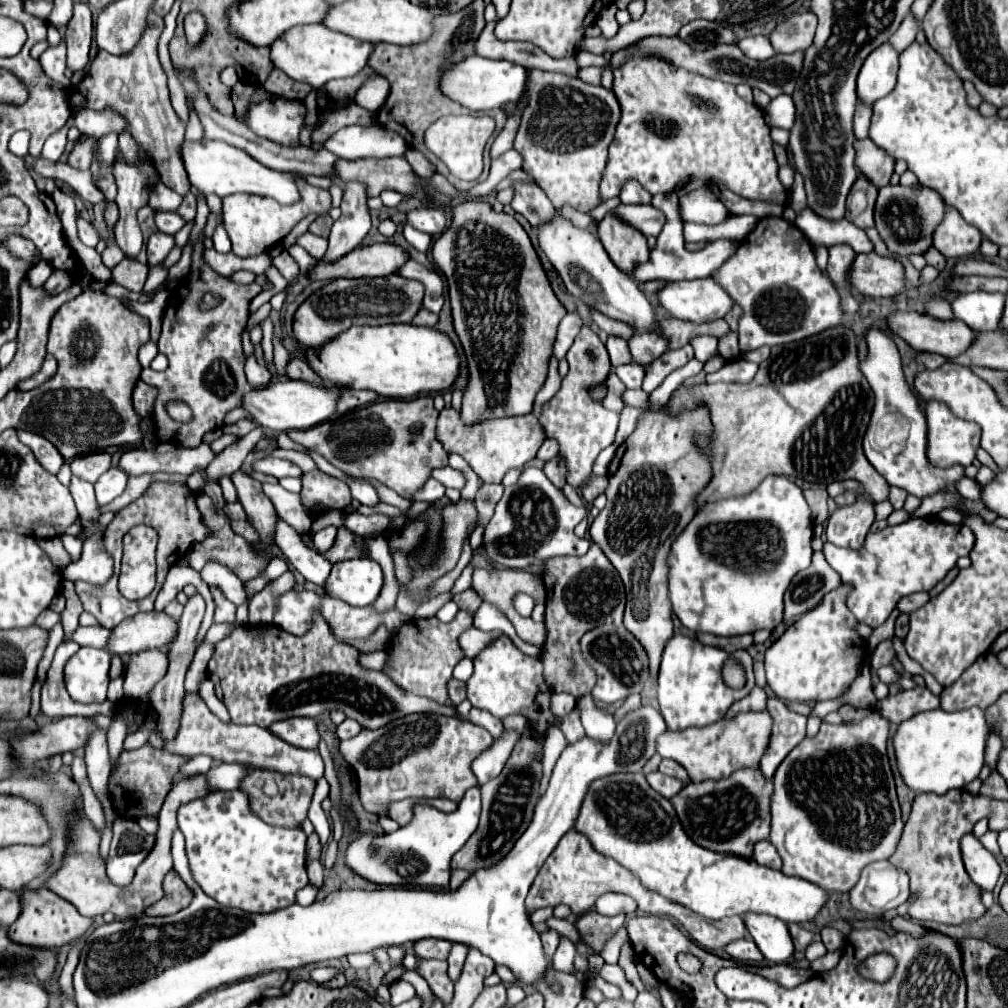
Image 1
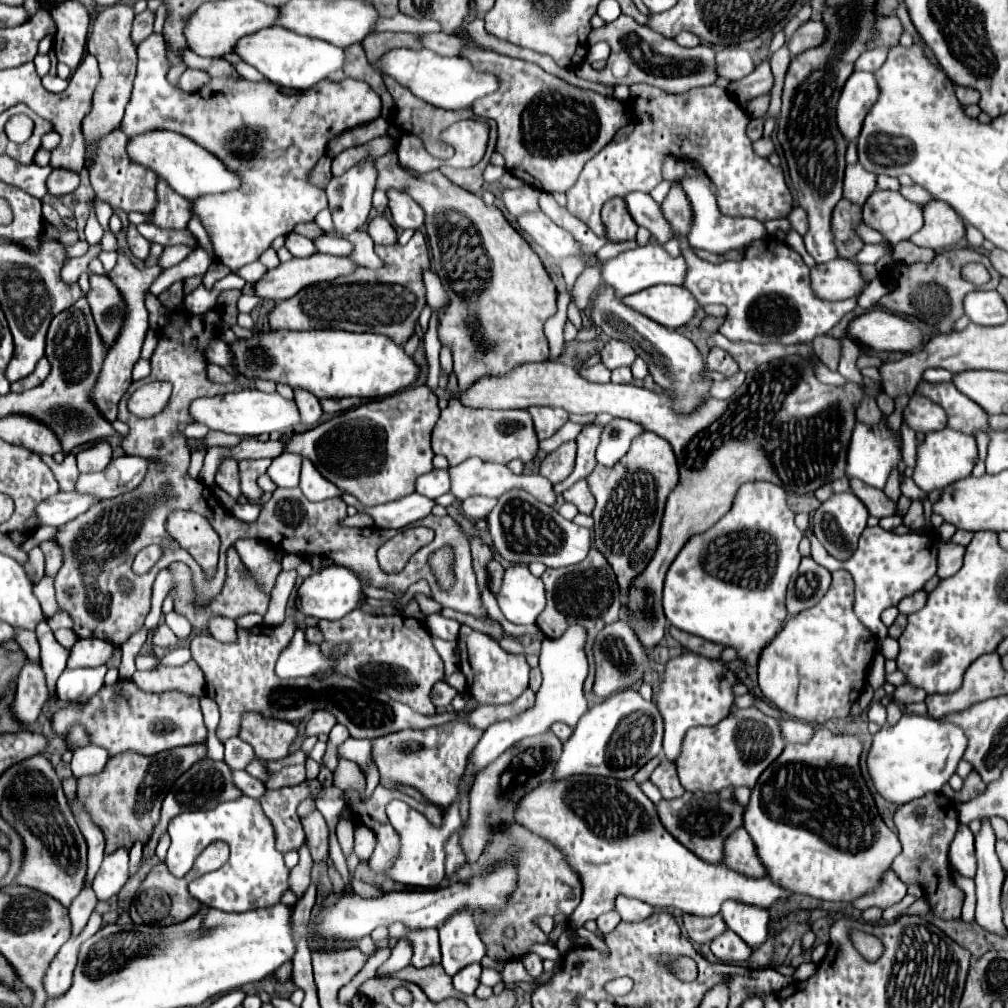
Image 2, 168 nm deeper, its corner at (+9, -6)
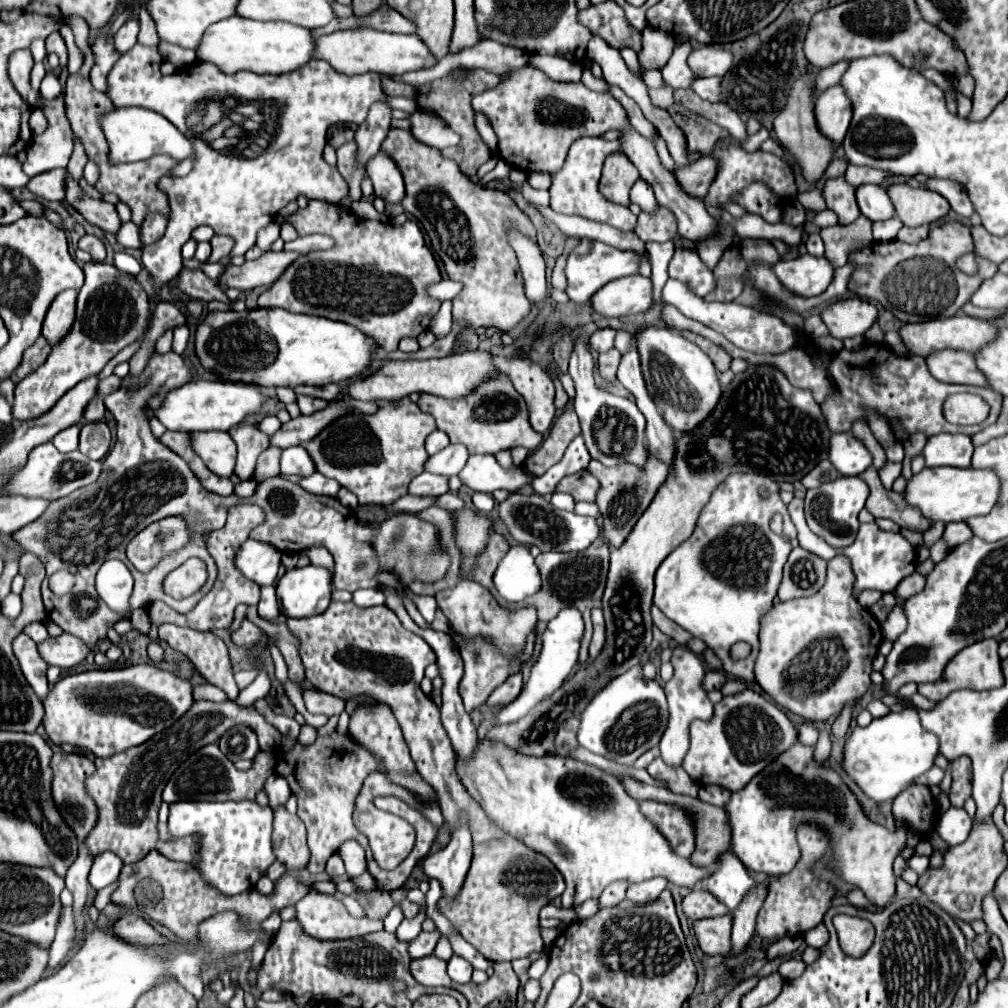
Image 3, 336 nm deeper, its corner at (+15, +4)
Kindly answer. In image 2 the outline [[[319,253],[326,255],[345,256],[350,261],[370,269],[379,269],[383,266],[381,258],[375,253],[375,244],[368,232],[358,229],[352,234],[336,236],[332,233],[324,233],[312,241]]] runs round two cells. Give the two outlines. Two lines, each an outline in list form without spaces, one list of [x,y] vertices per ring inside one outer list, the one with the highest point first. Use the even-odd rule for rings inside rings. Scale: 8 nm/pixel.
[[[358,229],[352,234],[342,235],[342,238],[350,242],[352,247],[354,247],[354,251],[346,255],[346,257],[356,263],[357,266],[370,269],[379,269],[383,266],[383,261],[375,253],[375,244],[372,242],[372,238],[368,235],[368,232]]]
[[[333,232],[324,233],[312,242],[318,253],[325,253],[326,255],[346,257],[354,251],[354,247],[350,242],[343,239],[342,236],[336,236]]]

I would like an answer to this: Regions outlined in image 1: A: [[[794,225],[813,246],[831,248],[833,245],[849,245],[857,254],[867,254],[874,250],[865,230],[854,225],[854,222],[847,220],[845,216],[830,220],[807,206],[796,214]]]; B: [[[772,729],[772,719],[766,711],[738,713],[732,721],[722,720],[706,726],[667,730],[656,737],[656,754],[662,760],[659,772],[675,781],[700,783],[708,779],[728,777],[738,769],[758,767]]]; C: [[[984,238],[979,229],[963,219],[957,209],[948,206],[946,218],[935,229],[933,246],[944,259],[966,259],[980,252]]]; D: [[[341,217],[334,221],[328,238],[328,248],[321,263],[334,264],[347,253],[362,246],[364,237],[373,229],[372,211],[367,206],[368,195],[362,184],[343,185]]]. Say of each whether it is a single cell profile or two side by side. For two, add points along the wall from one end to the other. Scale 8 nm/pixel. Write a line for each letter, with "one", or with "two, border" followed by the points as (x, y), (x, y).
A: one
B: two, border (662, 759), (671, 758), (676, 760), (685, 769), (689, 780)
C: one
D: one

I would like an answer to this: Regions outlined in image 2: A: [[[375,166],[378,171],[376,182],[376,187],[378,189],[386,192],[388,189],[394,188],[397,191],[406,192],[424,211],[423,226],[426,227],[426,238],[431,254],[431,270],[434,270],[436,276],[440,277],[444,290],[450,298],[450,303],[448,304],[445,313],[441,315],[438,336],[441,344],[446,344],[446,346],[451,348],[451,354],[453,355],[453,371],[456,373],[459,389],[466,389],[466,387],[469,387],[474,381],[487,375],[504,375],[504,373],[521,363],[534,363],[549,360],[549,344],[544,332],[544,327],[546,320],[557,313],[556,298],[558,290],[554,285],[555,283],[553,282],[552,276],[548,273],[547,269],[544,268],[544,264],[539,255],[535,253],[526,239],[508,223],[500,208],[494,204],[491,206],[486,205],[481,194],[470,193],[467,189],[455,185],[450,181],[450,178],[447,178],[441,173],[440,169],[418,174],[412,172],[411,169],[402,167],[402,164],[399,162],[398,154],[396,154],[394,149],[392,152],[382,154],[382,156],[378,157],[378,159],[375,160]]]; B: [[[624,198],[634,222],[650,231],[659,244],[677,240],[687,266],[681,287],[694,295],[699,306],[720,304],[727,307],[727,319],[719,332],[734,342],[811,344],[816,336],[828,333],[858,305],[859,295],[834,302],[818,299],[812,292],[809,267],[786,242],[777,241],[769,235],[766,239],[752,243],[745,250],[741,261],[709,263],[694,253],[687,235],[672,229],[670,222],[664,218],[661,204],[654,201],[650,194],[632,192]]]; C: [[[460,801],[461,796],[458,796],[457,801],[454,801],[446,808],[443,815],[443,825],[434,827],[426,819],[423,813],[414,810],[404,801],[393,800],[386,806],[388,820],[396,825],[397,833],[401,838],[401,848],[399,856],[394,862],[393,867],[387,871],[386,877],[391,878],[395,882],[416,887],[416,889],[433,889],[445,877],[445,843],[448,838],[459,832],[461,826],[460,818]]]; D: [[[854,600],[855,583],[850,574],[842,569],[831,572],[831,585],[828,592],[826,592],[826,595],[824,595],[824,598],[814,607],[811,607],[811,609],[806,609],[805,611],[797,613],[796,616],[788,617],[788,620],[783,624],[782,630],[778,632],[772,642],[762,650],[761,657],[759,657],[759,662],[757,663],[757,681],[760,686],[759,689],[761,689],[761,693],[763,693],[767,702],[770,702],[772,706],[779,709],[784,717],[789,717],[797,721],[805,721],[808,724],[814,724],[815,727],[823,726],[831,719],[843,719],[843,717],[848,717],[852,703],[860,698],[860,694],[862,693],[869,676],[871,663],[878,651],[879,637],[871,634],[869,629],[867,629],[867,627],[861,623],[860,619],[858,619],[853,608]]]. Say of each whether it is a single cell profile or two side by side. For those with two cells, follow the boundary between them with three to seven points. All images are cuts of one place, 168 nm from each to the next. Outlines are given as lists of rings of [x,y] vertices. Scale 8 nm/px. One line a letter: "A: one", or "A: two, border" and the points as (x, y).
A: one
B: one
C: one
D: one

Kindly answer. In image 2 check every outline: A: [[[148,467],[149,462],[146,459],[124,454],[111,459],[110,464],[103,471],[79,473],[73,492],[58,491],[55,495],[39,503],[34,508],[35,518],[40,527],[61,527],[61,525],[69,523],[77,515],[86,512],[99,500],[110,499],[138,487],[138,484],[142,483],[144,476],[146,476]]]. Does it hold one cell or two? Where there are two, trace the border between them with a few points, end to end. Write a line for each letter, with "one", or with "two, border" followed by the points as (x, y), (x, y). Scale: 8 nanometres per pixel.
A: two, border (72, 492), (91, 494), (98, 500)

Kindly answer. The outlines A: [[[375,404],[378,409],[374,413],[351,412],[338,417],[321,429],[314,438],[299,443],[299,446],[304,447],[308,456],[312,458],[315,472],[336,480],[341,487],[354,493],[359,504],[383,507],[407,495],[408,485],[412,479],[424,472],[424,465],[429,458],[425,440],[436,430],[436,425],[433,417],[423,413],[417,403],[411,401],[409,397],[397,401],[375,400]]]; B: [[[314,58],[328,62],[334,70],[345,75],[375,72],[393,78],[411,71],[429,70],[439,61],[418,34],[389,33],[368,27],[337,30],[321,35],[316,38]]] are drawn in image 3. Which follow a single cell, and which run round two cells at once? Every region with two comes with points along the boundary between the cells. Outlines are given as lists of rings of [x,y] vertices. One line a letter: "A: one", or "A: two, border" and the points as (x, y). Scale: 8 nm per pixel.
A: one
B: one

